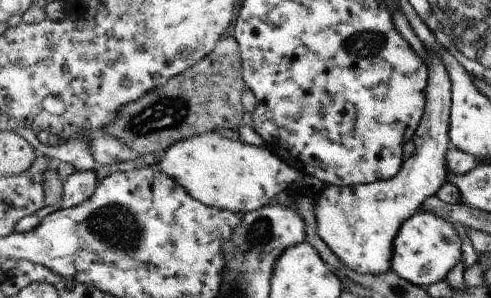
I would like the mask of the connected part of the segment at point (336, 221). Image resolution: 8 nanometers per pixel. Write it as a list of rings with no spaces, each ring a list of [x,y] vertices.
[[[430,49],[428,61],[425,62],[428,68],[427,105],[426,113],[423,114],[422,125],[415,131],[412,138],[416,150],[414,154],[403,163],[402,169],[395,178],[388,181],[379,181],[371,184],[360,184],[359,186],[323,185],[314,195],[318,194],[319,199],[315,207],[315,217],[318,236],[326,243],[332,253],[340,259],[344,265],[358,273],[366,275],[384,275],[391,270],[392,255],[395,249],[395,238],[399,233],[402,223],[410,219],[423,207],[428,196],[434,195],[444,179],[446,179],[446,165],[444,155],[448,149],[448,127],[451,127],[450,115],[450,76],[447,68],[444,67],[442,59]]]

